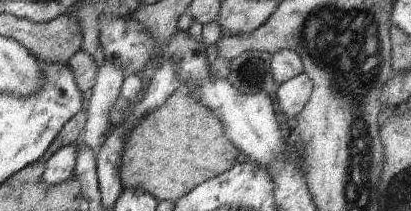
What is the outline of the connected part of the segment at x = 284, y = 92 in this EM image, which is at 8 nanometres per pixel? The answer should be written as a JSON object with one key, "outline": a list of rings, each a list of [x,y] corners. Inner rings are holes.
{"outline":[[[304,72],[286,83],[279,84],[276,102],[281,113],[287,117],[296,117],[309,101],[312,90],[311,79]]]}

